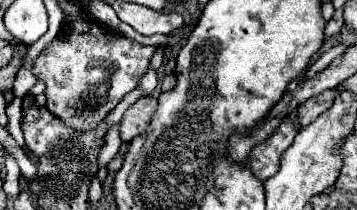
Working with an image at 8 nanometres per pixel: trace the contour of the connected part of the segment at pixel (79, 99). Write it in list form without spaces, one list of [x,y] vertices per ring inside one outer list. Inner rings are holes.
[[[65,16],[65,22],[69,24],[69,32],[61,38],[55,38],[47,50],[39,54],[39,58],[33,62],[33,72],[47,84],[45,108],[71,128],[87,132],[93,130],[97,122],[101,122],[127,92],[139,86],[141,76],[151,64],[155,46],[139,44],[137,40],[117,34],[103,24],[95,24],[95,20],[85,22],[83,18]],[[101,84],[107,90],[103,94],[103,106],[85,106],[89,94],[101,88]]]

